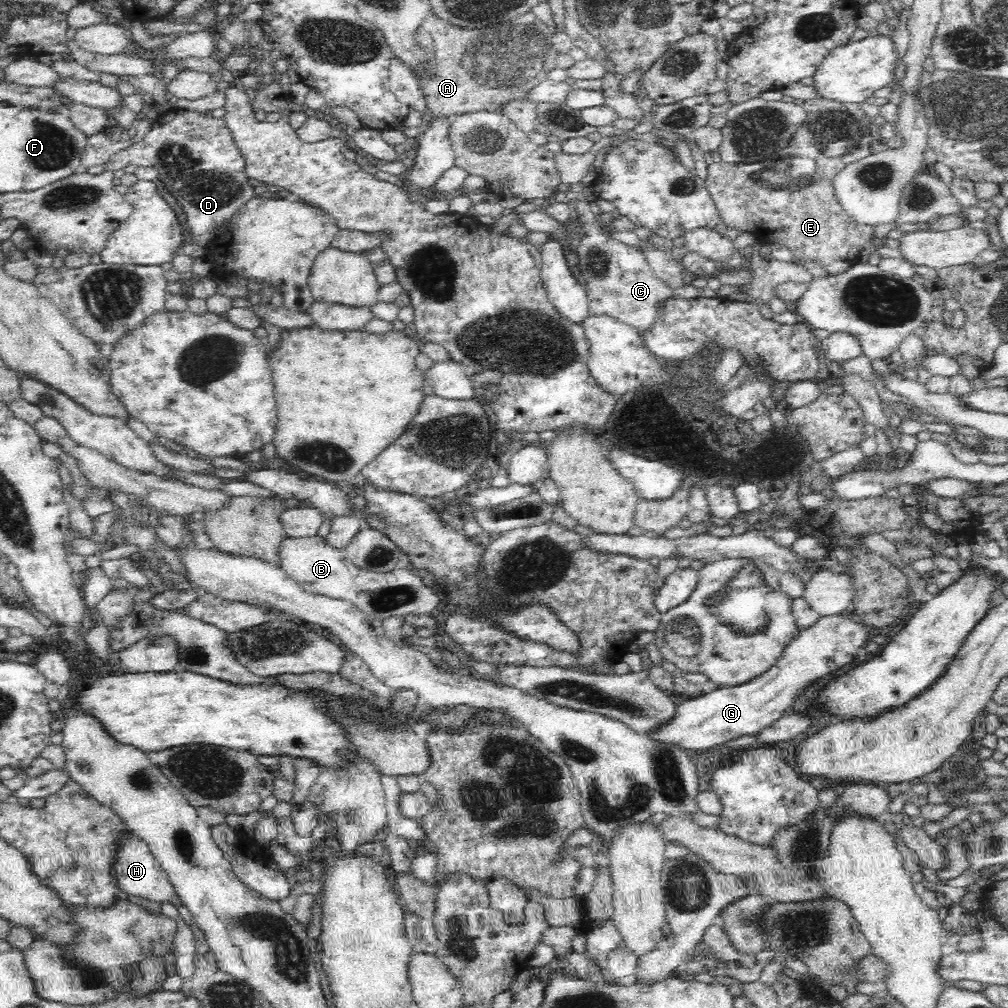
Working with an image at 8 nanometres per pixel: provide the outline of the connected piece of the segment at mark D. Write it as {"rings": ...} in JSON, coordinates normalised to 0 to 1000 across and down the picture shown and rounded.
{"rings":[[[183,108],[163,110],[153,118],[145,135],[128,147],[113,153],[103,163],[113,171],[127,164],[150,166],[175,196],[185,212],[185,224],[193,233],[206,232],[220,225],[228,215],[249,196],[254,195],[252,185],[244,173],[244,161],[236,148],[230,130],[221,116],[212,116],[208,110]]]}

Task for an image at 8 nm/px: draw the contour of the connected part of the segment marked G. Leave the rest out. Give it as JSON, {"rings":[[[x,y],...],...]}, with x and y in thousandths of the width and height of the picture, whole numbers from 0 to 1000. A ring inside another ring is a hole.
{"rings":[[[841,606],[831,609],[831,611],[814,611],[806,623],[793,627],[767,662],[742,677],[730,681],[714,681],[706,687],[680,692],[680,694],[672,693],[668,709],[661,716],[656,716],[653,720],[650,720],[641,729],[645,734],[692,747],[710,742],[712,738],[718,738],[722,734],[728,734],[728,732],[734,732],[734,730],[748,730],[783,705],[788,694],[803,681],[812,677],[814,673],[819,673],[821,669],[837,663],[847,653],[856,650],[856,642],[859,641],[857,637],[862,637],[863,631],[865,631],[864,625],[851,619]]]}

